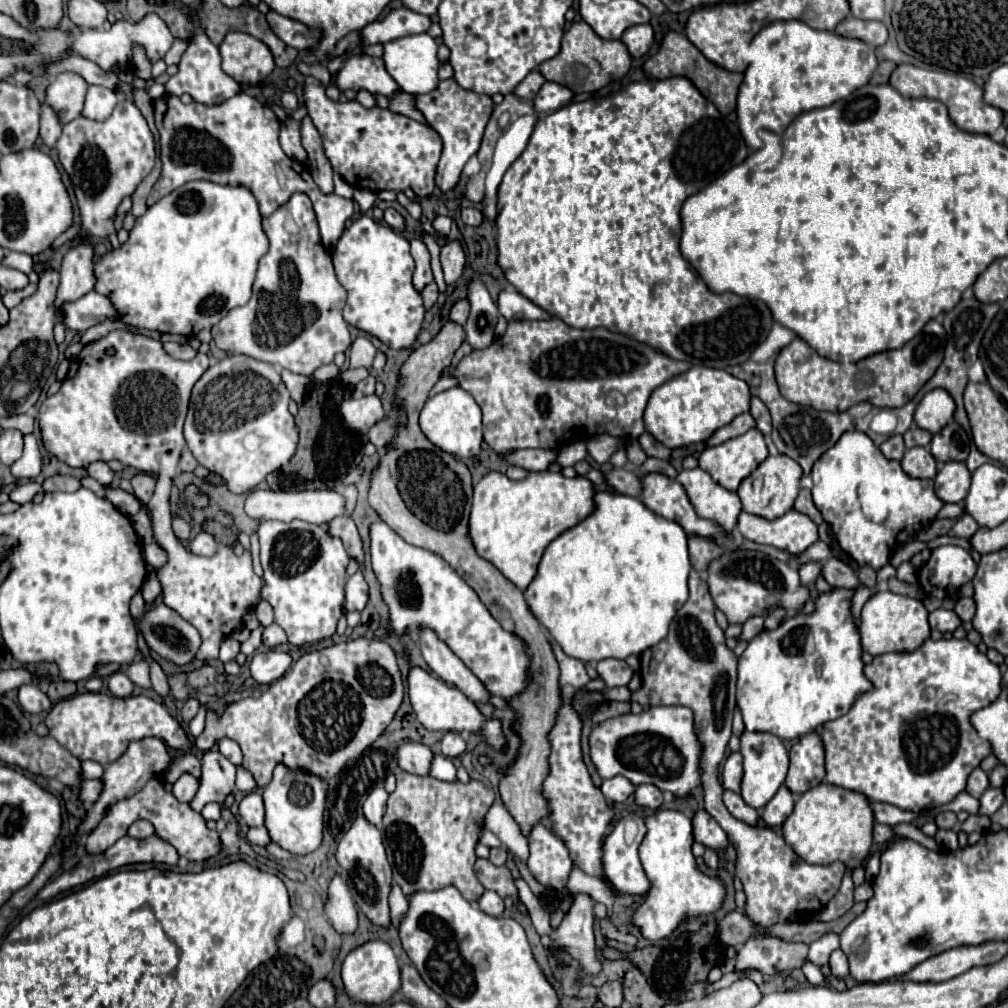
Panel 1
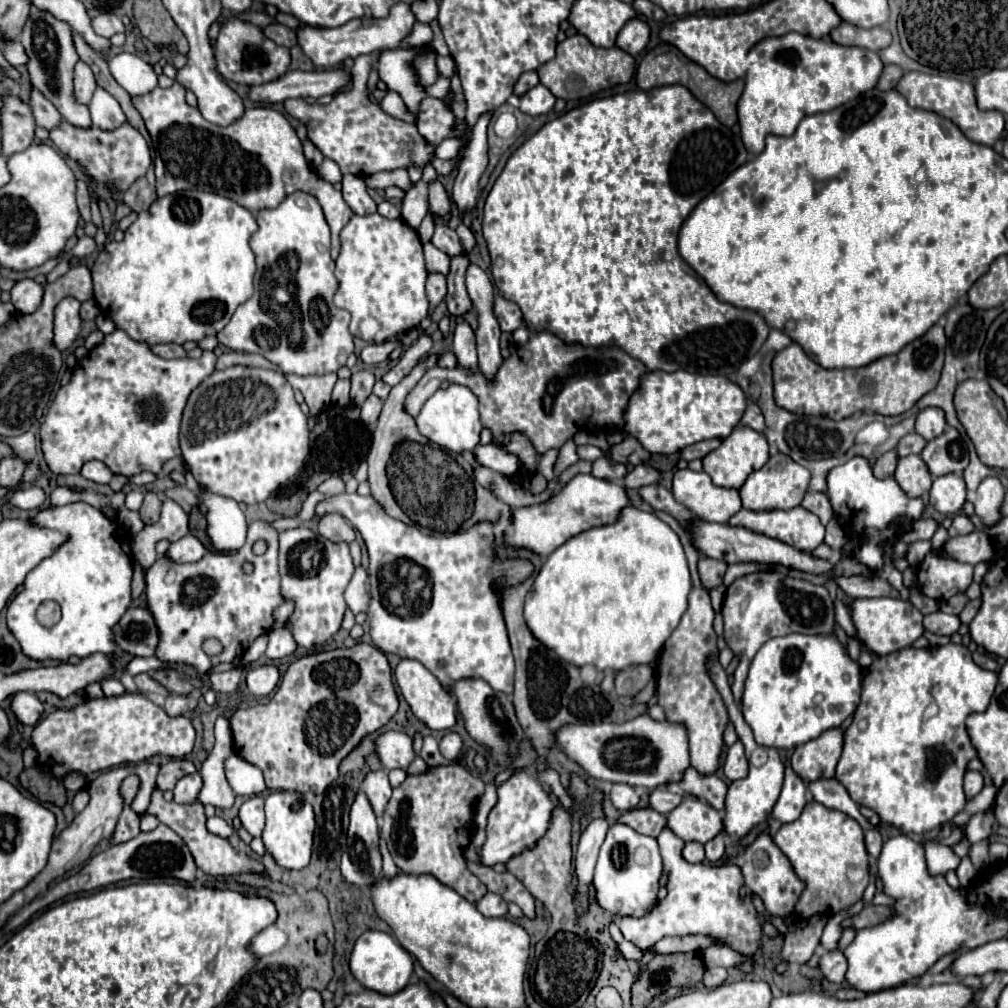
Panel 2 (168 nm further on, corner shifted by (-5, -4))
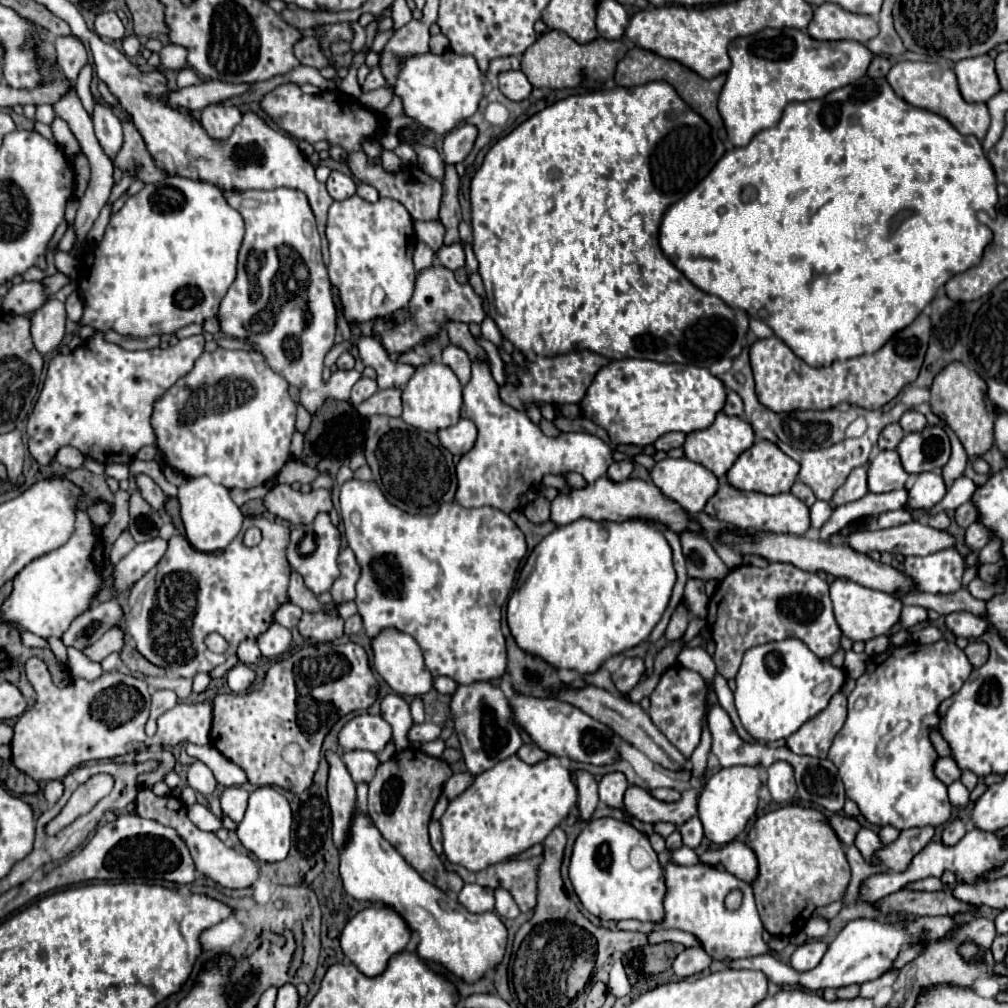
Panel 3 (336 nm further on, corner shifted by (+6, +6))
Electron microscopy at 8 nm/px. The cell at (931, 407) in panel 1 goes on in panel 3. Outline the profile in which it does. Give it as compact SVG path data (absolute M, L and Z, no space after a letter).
M907 410L907 412L901 416L899 424L901 424L903 432L909 434L909 432L921 432L921 430L927 426L927 420L925 420L925 416L923 416L921 412L917 412L917 410Z

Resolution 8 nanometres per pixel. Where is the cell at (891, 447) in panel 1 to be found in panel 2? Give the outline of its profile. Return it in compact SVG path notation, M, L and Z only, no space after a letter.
M890 450L890 452L882 454L882 456L876 460L874 472L876 472L876 476L880 476L880 478L890 476L890 474L894 474L896 464L898 464L898 452L896 452L896 450Z

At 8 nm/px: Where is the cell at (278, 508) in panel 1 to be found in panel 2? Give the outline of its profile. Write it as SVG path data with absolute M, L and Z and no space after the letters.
M336 494L316 504L312 522L318 522L326 514L340 514L352 522L352 526L362 534L368 554L370 554L370 582L372 582L372 600L370 600L370 636L374 644L386 654L398 654L400 658L414 658L422 662L442 686L450 688L460 678L482 678L494 690L512 694L514 682L514 658L498 606L498 596L492 590L492 580L504 580L514 584L524 580L532 572L532 564L524 560L506 560L498 562L492 554L494 526L476 524L468 532L452 536L424 536L418 528L406 526L400 520L390 518L372 496L360 494Z

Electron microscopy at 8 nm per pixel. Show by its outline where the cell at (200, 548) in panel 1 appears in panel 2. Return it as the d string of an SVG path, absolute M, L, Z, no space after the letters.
M188 534L178 542L172 542L166 556L176 562L198 562L206 552L206 546L194 534Z

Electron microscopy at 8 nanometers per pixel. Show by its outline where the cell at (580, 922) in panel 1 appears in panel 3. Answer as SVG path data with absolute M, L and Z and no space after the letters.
M575 770L575 780L577 780L577 790L579 790L579 812L583 820L589 820L591 814L597 808L599 796L597 796L597 780L593 774L585 770Z

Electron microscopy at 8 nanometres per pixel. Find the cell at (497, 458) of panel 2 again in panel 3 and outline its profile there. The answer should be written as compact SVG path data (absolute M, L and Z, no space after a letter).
M461 418L457 424L437 430L437 436L439 436L439 442L443 448L447 448L451 454L459 456L459 454L465 454L471 450L473 442L477 438L477 428L471 420Z

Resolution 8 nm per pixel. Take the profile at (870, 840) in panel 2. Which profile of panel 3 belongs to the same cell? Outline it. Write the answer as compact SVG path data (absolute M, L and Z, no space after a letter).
M843 814L829 816L829 826L833 828L833 832L837 834L837 838L841 840L843 846L851 846L853 844L853 838L855 838L855 834L859 830L857 820L853 820L849 816L843 816Z

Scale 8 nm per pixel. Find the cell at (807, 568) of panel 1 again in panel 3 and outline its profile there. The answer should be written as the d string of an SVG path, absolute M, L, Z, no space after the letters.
M973 522L973 526L969 526L965 530L965 544L973 552L979 552L989 540L991 540L991 532L985 530L985 526L981 526L981 522Z

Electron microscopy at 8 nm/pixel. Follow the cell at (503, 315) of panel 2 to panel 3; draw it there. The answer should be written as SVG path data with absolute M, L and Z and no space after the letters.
M429 266L421 272L417 272L415 276L415 288L417 292L413 292L413 298L409 300L409 328L405 328L407 332L399 332L399 326L389 326L387 320L381 320L381 318L375 318L375 324L373 324L373 336L381 342L381 346L387 350L387 352L407 352L407 350L413 350L415 346L423 346L431 340L437 338L439 334L439 328L449 320L449 322L465 322L465 324L481 324L481 320L485 318L485 312L483 312L483 306L481 306L481 298L473 292L473 288L469 284L459 284L453 276L453 272L445 266Z

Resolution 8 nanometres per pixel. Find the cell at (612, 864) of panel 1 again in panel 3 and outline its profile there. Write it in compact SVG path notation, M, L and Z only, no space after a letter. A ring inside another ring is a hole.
M597 818L581 830L573 846L573 858L569 862L569 880L583 908L601 920L661 922L665 918L663 898L667 886L663 866L659 864L649 838L621 820ZM635 846L641 846L651 856L651 864L647 868L635 868L631 864L631 850Z

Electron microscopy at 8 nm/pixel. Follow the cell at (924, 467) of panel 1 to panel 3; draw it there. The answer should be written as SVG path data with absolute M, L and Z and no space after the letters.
M895 450L879 452L877 458L869 460L867 486L869 486L869 492L873 492L873 494L905 488L907 478L909 478L909 474L905 474L905 470L901 470L901 462L899 462Z

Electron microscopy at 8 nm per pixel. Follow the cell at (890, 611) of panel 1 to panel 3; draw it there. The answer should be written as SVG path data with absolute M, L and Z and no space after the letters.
M837 578L831 584L831 602L833 602L833 612L835 612L835 620L843 632L843 636L847 636L849 640L857 642L857 640L871 640L875 636L887 634L889 628L893 624L899 622L899 614L901 614L901 600L885 594L881 590L873 590L873 588L865 588L857 582L845 580L845 578Z

